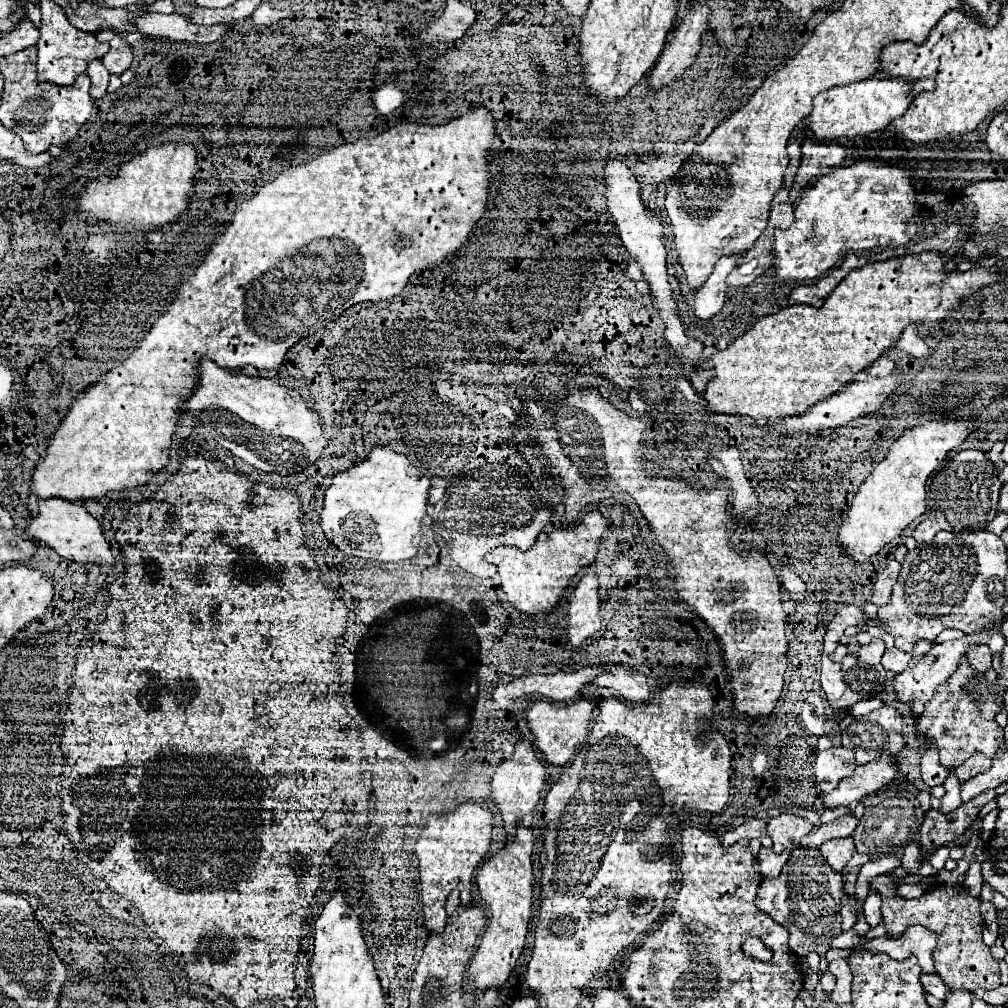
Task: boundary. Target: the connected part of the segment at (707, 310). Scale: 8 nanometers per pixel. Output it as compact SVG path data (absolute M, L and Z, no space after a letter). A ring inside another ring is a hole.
M739 254L721 258L715 264L711 278L695 292L695 314L699 318L707 320L723 308L725 294L727 294L727 276L737 266L737 262L739 262Z

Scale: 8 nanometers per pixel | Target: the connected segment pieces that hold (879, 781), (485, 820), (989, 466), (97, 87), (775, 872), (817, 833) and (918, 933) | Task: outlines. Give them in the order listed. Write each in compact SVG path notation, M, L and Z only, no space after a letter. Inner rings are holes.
M881 756L875 762L867 762L855 768L855 774L843 778L837 788L825 794L823 808L835 810L837 806L849 806L851 802L859 802L865 794L875 794L885 784L889 784L897 776L895 760L889 756Z
M473 802L457 806L447 816L429 818L427 828L423 830L417 842L425 920L445 920L445 900L449 898L449 894L455 896L459 892L461 904L471 906L471 878L475 868L481 864L483 856L489 850L491 828L493 828L491 810Z
M961 450L945 468L935 470L927 484L927 512L921 524L917 524L913 536L917 542L929 542L935 532L967 532L985 530L987 524L997 516L997 500L1001 482L997 480L999 470L981 450Z
M95 60L87 68L87 74L91 78L91 96L93 98L101 98L105 94L105 90L107 90L107 84L109 84L107 68L101 64L101 60Z
M761 848L759 854L757 854L757 860L759 860L759 868L761 868L761 874L765 878L775 878L779 876L783 864L787 862L789 858L789 850L783 850L781 854L775 854L771 848Z
M845 814L841 818L835 818L833 822L827 822L815 830L811 830L811 834L807 834L807 838L803 838L801 846L803 848L819 848L823 842L833 840L833 838L843 838L843 836L851 836L853 830L857 828L857 820L853 814Z
M909 926L899 938L881 936L867 940L863 948L871 952L885 952L895 960L907 960L909 956L915 956L919 960L921 972L935 974L933 966L933 950L937 946L937 934L933 930L927 930L925 926Z

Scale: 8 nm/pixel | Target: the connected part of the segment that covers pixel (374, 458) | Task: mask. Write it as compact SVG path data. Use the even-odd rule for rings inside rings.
M375 446L363 462L357 462L349 470L335 474L325 496L331 498L331 512L337 514L335 518L343 516L345 522L343 526L349 530L349 534L345 534L345 544L347 540L349 544L353 544L353 536L357 534L357 542L363 540L365 544L371 544L371 548L373 546L381 548L381 554L385 554L385 558L379 560L401 562L413 558L419 548L419 542L415 540L405 542L409 540L405 528L421 530L421 520L429 504L429 488L431 488L431 478L425 476L417 466L413 466L405 454L399 454L389 446ZM355 512L377 514L377 516L369 516L371 528L365 524L365 520L363 526L357 526L357 522L353 520Z

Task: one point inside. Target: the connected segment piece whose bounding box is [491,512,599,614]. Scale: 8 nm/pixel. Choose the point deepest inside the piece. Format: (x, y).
(533, 581)

